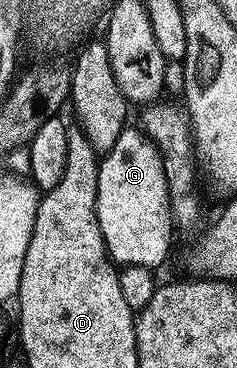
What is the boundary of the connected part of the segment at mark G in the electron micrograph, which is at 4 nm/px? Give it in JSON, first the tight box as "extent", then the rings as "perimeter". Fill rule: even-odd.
{"extent":[97,128,173,268],"perimeter":[[[126,128],[115,140],[115,144],[100,159],[99,192],[97,193],[97,219],[105,249],[118,267],[148,266],[158,268],[169,254],[169,240],[173,228],[173,210],[169,207],[171,193],[164,161],[157,146],[137,128]]]}

